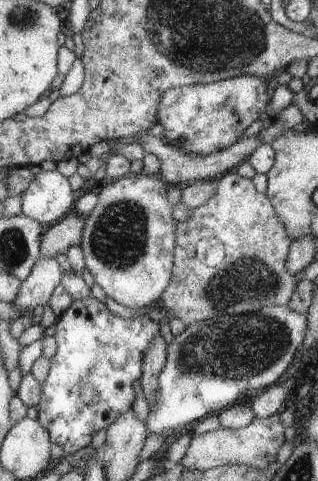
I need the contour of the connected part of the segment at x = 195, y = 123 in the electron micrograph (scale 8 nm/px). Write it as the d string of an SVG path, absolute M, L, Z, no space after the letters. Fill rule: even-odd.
M240 75L206 84L168 89L159 100L156 122L164 126L161 138L168 146L189 155L206 156L236 144L246 128L261 118L269 104L269 80Z

